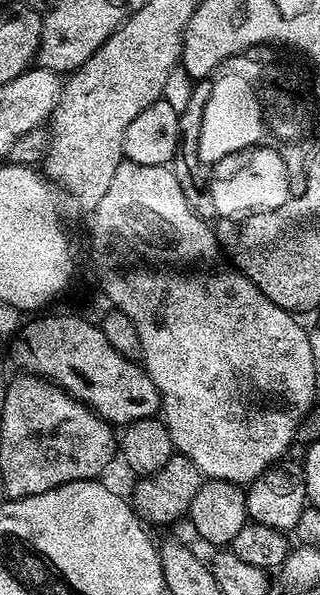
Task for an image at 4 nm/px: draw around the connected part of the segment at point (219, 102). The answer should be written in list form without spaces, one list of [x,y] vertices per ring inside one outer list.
[[[251,55],[231,56],[223,61],[212,76],[210,99],[203,110],[202,129],[196,154],[203,165],[213,166],[224,156],[257,145],[264,135],[263,112],[259,89],[264,66]]]

